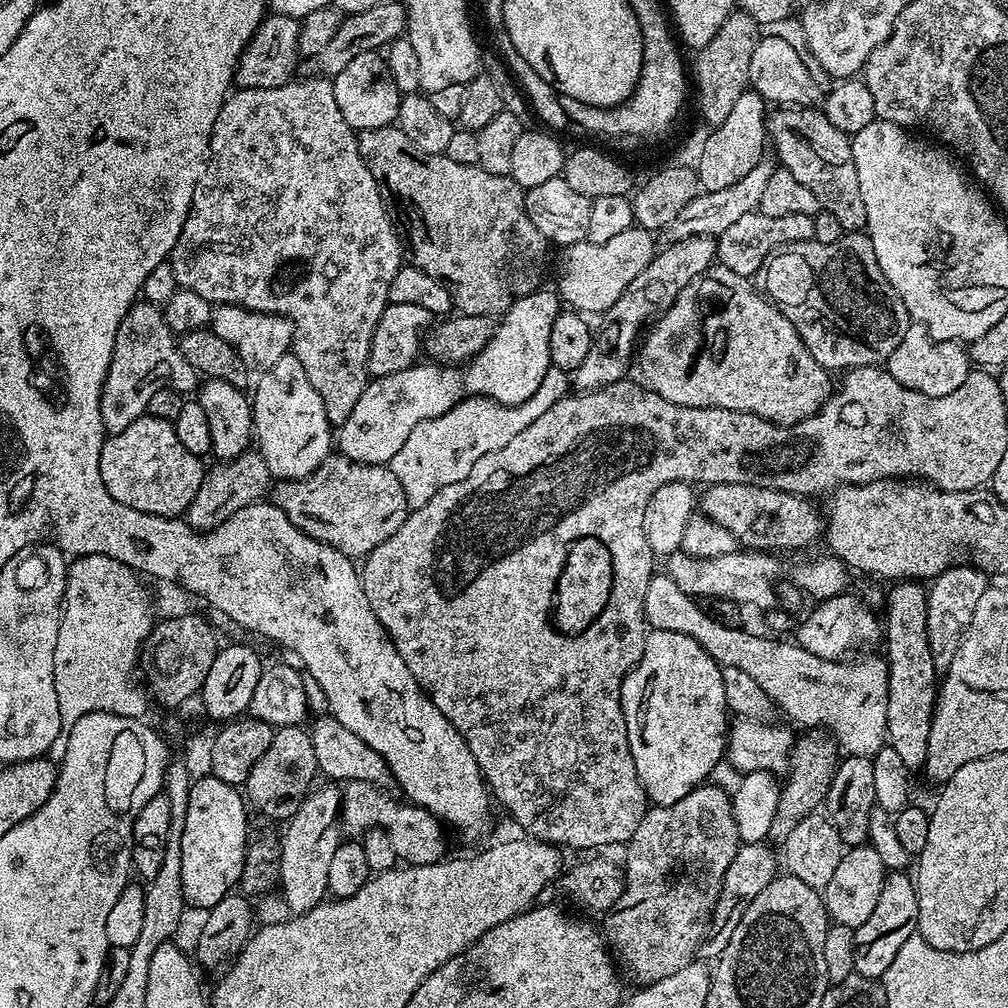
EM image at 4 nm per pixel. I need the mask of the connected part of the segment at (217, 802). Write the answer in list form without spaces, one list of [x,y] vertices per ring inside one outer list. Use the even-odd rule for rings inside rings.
[[[205,774],[201,780],[200,777],[193,779],[192,789],[186,802],[186,826],[182,833],[181,844],[181,880],[184,887],[184,898],[189,905],[206,909],[213,908],[239,885],[246,854],[249,815],[245,797],[237,785],[222,782],[217,776],[211,774]]]

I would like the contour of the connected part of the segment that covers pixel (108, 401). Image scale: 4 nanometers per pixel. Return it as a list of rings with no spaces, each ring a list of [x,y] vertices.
[[[137,302],[132,305],[126,318],[122,318],[122,326],[118,326],[110,370],[106,374],[106,382],[102,386],[100,405],[102,406],[105,433],[108,436],[122,434],[122,430],[126,430],[126,426],[130,426],[130,422],[134,422],[139,416],[147,413],[154,394],[167,388],[181,394],[195,393],[198,388],[198,373],[194,366],[190,366],[190,362],[186,362],[178,343],[177,333],[172,332],[170,326],[166,326],[166,318],[161,305]]]

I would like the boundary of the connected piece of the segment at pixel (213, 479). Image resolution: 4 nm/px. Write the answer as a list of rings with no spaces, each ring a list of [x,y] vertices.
[[[249,450],[240,456],[235,456],[227,462],[209,467],[204,473],[202,486],[194,496],[194,502],[188,507],[186,519],[197,530],[211,530],[217,528],[226,518],[230,518],[238,510],[246,506],[263,501],[269,495],[274,484],[271,470],[266,466],[259,451]]]

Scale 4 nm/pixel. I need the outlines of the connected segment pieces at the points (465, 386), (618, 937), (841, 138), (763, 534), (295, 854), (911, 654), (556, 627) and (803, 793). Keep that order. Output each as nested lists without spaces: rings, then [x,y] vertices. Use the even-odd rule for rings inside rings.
[[[541,286],[526,294],[526,298],[518,298],[518,302],[499,317],[490,342],[463,366],[416,362],[397,373],[369,379],[350,418],[339,425],[339,455],[359,464],[388,466],[418,422],[438,418],[470,396],[486,396],[499,404],[524,404],[526,398],[542,386],[546,370],[552,367],[550,329],[554,326],[554,318],[562,311],[562,301],[555,291],[547,292],[546,289]]]
[[[711,782],[692,788],[690,794],[686,794],[686,798],[678,798],[678,802],[649,807],[642,822],[638,822],[638,830],[634,830],[623,849],[622,898],[618,898],[615,906],[608,909],[602,927],[602,935],[613,957],[628,967],[637,985],[670,978],[670,974],[678,974],[678,970],[690,966],[697,959],[700,945],[707,940],[712,926],[714,906],[722,890],[722,878],[726,878],[726,866],[730,866],[741,843],[738,822],[734,822],[731,795]]]
[[[780,106],[775,109],[776,112],[767,117],[768,140],[776,147],[775,159],[786,169],[790,170],[790,174],[794,174],[794,178],[798,178],[798,182],[802,182],[802,186],[807,186],[813,192],[814,198],[818,198],[821,209],[830,214],[834,214],[834,218],[838,218],[838,222],[842,222],[845,233],[859,232],[866,225],[866,206],[862,203],[862,194],[858,190],[858,170],[852,161],[852,142],[850,136],[838,130],[830,122],[824,111],[816,106]]]
[[[714,484],[705,492],[708,493],[702,496],[703,514],[716,522],[718,526],[729,531],[733,538],[748,550],[777,550],[784,554],[787,548],[804,548],[807,544],[814,543],[819,536],[821,539],[826,528],[821,509],[815,508],[812,505],[815,503],[803,496],[795,496],[789,492],[773,488],[759,488],[749,484]]]
[[[335,783],[332,784],[325,788],[316,786],[309,791],[302,806],[287,821],[280,837],[278,888],[284,891],[284,904],[292,914],[308,912],[321,904],[330,892],[327,880],[330,861],[342,841],[342,792]]]
[[[901,580],[893,583],[888,592],[888,621],[882,624],[882,636],[888,639],[888,697],[886,698],[886,744],[892,747],[905,762],[909,770],[923,769],[926,762],[926,746],[930,742],[932,715],[936,713],[938,699],[938,673],[934,666],[934,654],[930,654],[930,638],[926,634],[926,606],[928,588],[914,580]]]
[[[596,532],[572,536],[564,544],[564,560],[560,560],[560,572],[552,580],[552,596],[544,596],[544,604],[548,604],[548,612],[544,612],[548,632],[556,632],[560,640],[580,640],[588,628],[600,624],[600,616],[612,604],[612,592],[616,592],[616,556],[612,556],[608,540],[604,536],[596,538]]]
[[[809,728],[802,734],[795,737],[792,745],[792,755],[778,798],[778,810],[774,810],[774,819],[770,821],[768,840],[776,846],[783,846],[786,838],[797,828],[798,822],[823,805],[830,790],[830,782],[836,773],[838,744],[832,733],[823,728]]]

